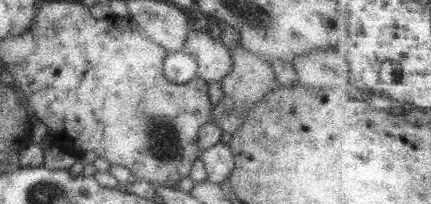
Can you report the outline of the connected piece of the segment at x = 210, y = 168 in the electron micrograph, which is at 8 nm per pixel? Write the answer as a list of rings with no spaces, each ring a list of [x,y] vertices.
[[[221,141],[205,149],[200,157],[207,171],[207,180],[212,183],[222,184],[235,168],[236,159],[232,148]]]

